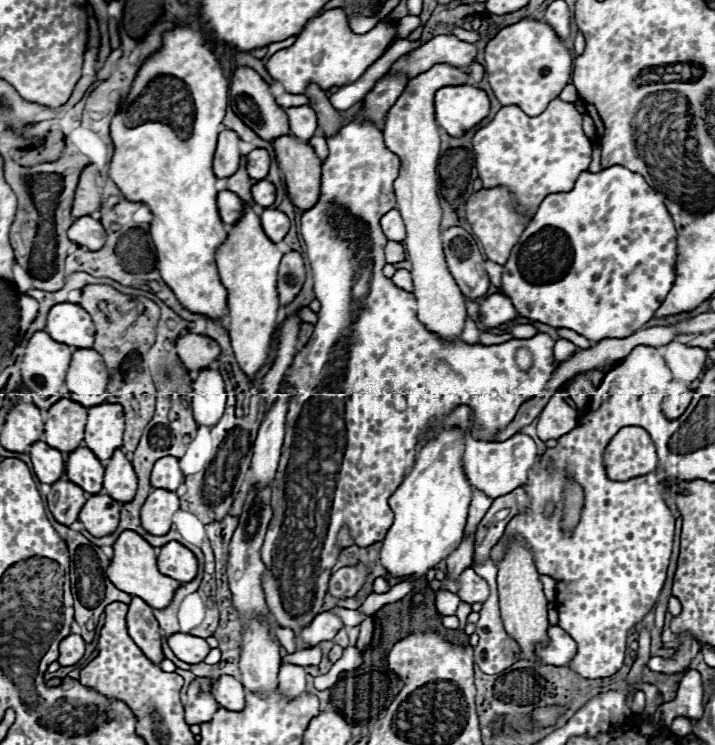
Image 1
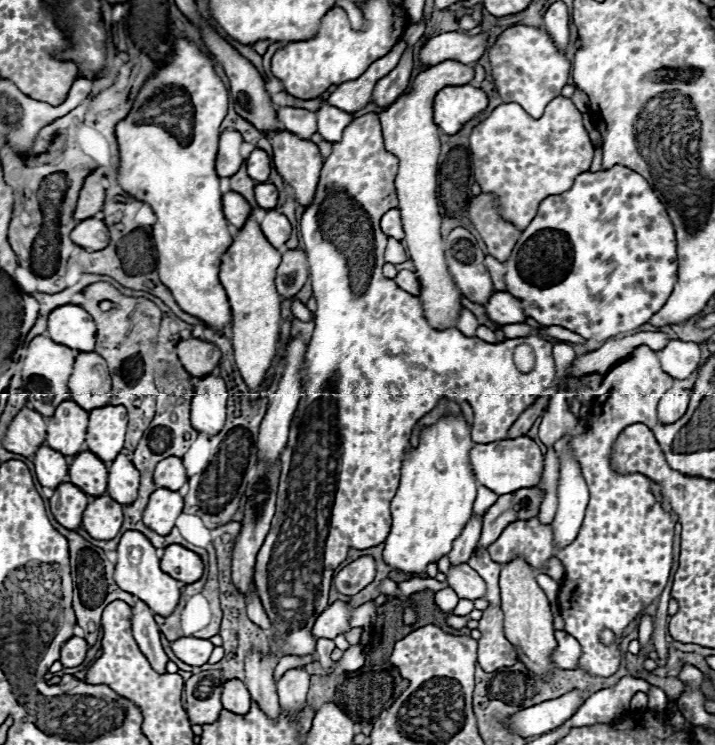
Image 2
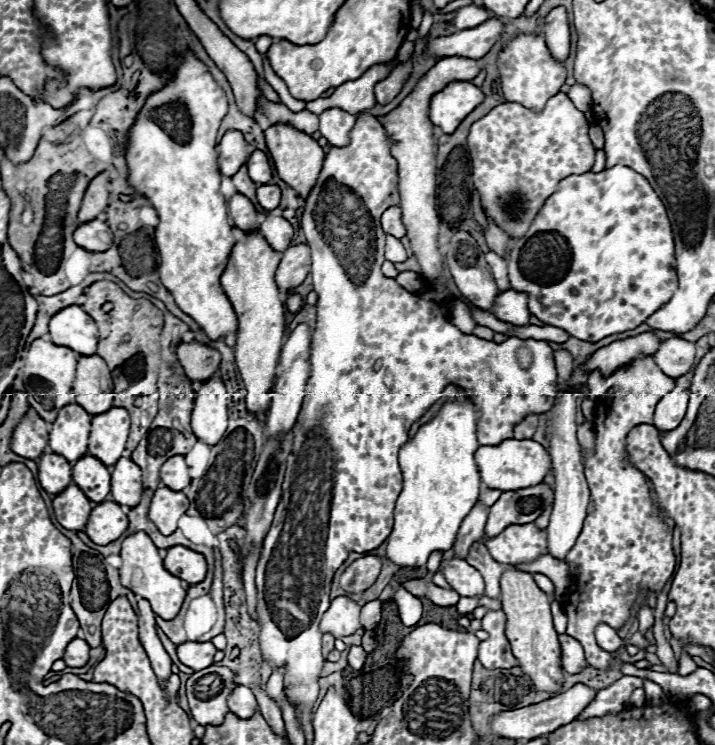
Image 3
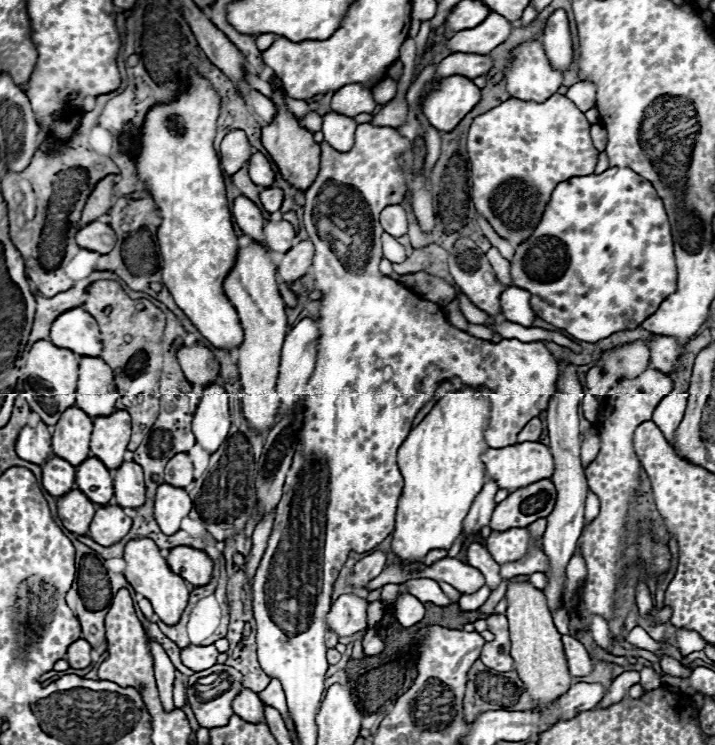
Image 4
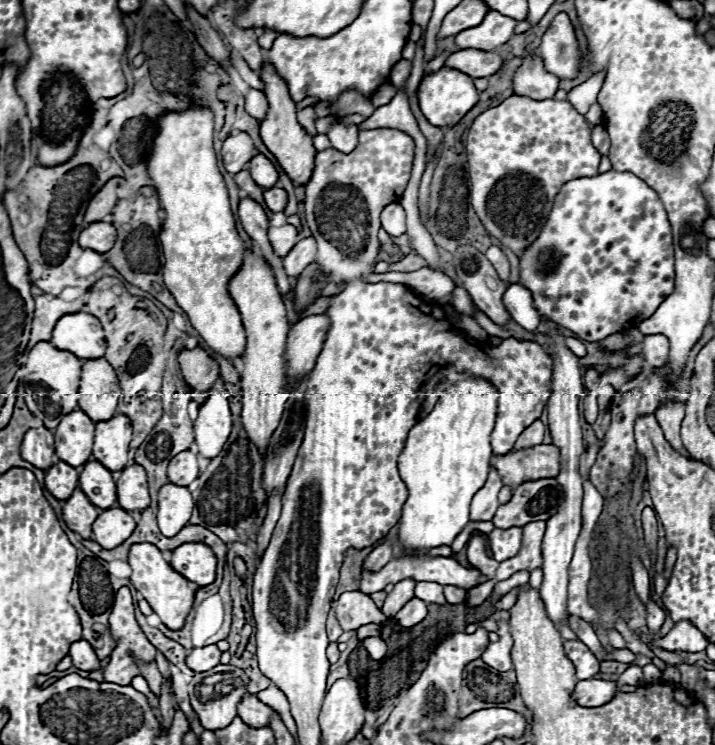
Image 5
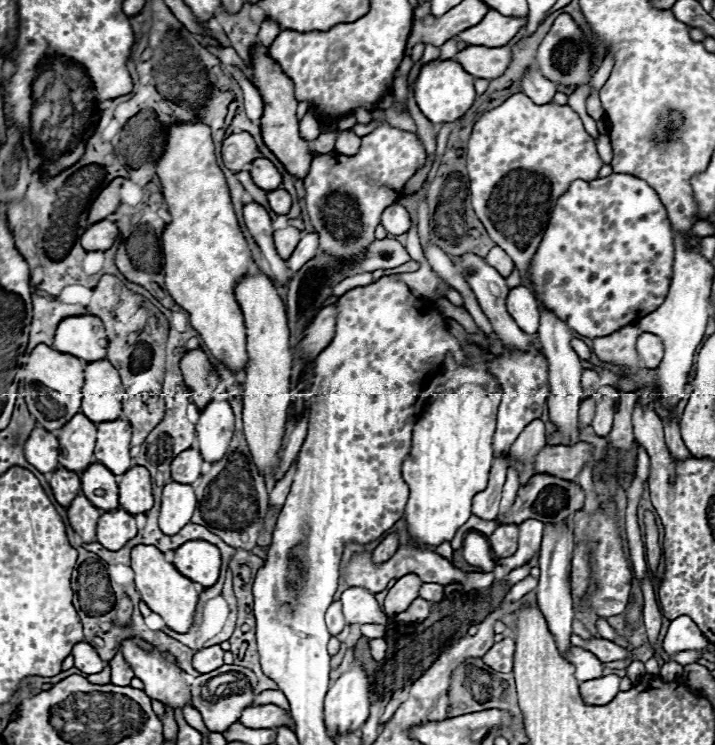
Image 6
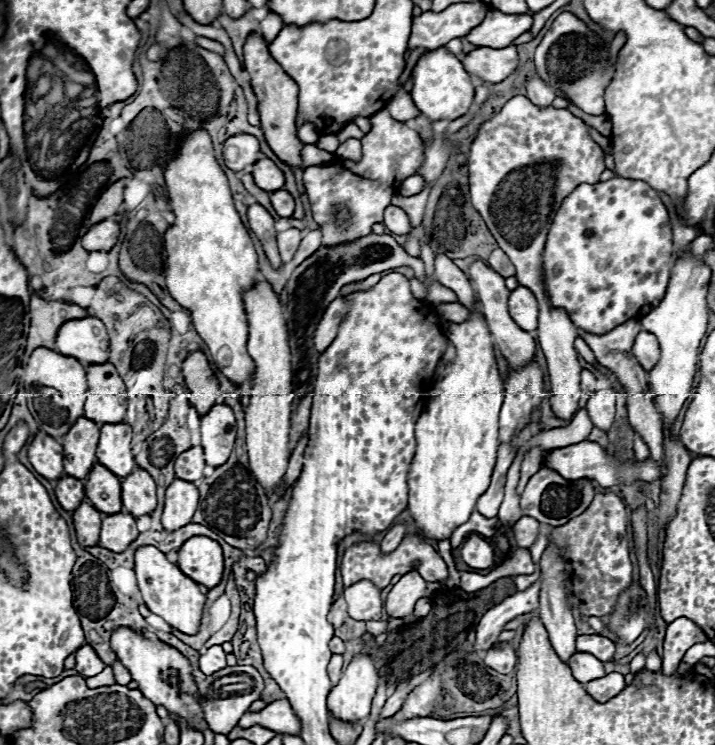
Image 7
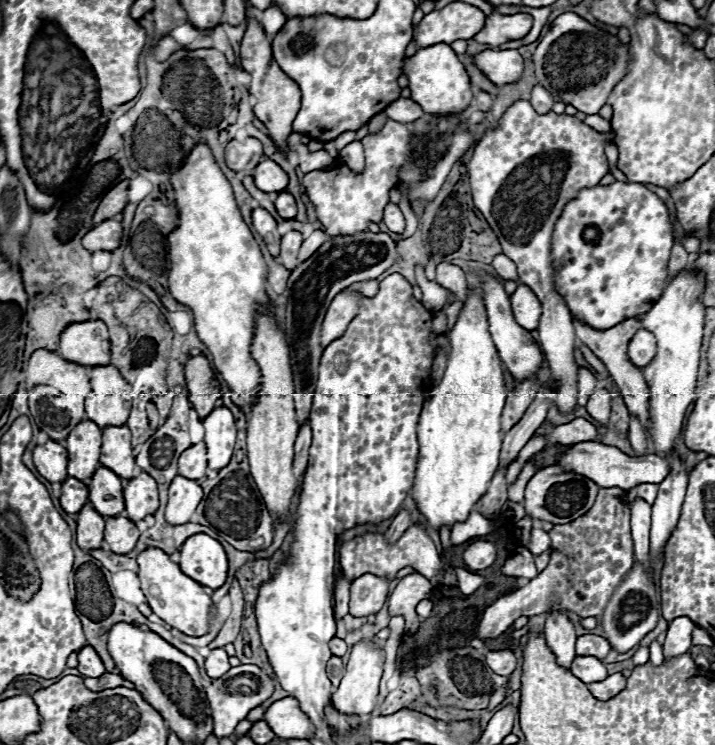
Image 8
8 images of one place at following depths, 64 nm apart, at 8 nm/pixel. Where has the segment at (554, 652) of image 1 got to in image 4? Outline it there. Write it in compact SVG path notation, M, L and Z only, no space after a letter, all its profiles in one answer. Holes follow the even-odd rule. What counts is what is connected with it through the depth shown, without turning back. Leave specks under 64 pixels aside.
M562 636L562 642L564 642L564 652L566 652L570 674L578 676L578 678L588 676L588 672L592 672L596 662L590 658L584 644L580 644L580 640L576 640L572 636Z

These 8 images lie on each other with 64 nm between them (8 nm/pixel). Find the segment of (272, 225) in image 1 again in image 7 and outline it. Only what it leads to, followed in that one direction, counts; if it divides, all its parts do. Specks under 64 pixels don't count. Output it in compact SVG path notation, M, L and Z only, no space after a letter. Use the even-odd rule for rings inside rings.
M290 228L290 230L278 234L278 248L280 248L280 256L282 256L284 264L288 264L292 260L292 256L296 254L300 240L302 240L302 232L296 228Z

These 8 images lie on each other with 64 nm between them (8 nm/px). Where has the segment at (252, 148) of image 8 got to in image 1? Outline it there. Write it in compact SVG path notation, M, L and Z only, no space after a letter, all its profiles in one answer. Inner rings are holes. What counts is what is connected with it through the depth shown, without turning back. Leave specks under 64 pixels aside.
M224 130L218 136L218 148L214 156L214 174L218 178L232 176L240 166L240 150L238 150L238 134L232 130Z

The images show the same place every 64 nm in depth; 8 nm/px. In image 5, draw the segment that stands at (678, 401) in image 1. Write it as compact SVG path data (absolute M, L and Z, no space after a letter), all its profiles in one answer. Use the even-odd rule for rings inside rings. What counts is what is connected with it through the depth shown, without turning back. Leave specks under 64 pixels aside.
M670 400L664 406L660 406L654 414L656 414L656 420L662 426L664 436L670 442L670 446L676 452L680 452L682 456L686 456L686 450L684 450L682 440L680 440L680 422L684 418L684 404L678 404L678 402Z

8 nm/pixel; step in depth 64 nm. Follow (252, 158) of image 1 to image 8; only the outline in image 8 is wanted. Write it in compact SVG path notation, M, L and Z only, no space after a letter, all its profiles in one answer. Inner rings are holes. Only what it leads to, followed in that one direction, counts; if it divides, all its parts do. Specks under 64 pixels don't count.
M264 160L254 168L254 182L262 192L284 192L288 186L288 174L272 160Z

